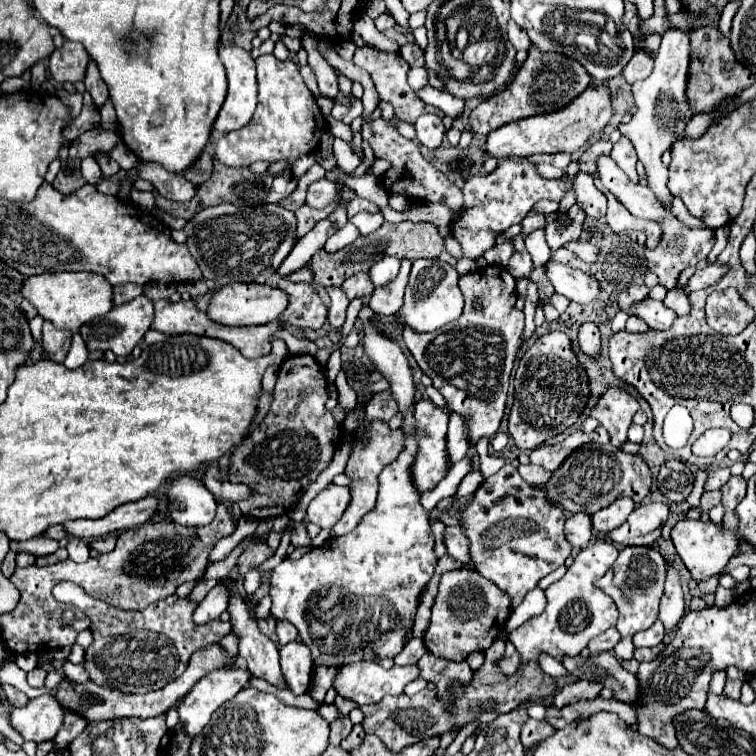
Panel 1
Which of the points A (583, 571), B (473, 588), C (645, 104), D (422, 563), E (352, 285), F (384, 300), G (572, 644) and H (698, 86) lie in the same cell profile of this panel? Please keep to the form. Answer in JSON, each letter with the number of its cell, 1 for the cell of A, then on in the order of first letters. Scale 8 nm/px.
{"A":1,"B":2,"C":3,"D":4,"E":5,"F":6,"G":1,"H":7}

